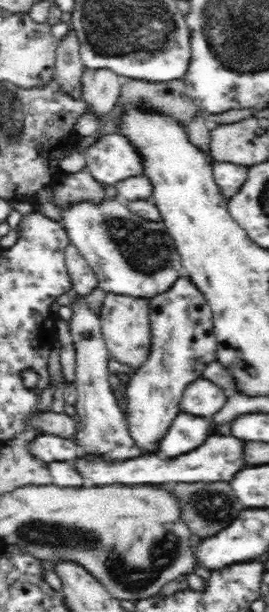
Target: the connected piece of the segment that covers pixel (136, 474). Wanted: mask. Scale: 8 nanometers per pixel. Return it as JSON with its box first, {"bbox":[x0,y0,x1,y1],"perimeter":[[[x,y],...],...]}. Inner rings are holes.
{"bbox":[70,433,242,486],"perimeter":[[[216,433],[205,439],[200,447],[195,447],[184,455],[163,456],[157,452],[146,452],[135,458],[114,458],[102,452],[88,452],[76,456],[70,462],[71,468],[90,479],[95,486],[140,486],[140,483],[148,483],[152,486],[168,485],[176,482],[211,482],[230,481],[242,465],[242,452],[240,439],[236,436],[226,437],[222,433]]]}

